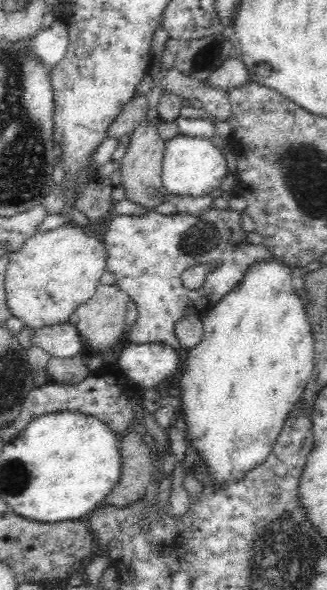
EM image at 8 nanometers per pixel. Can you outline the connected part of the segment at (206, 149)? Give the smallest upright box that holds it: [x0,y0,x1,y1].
[161,134,232,195]

